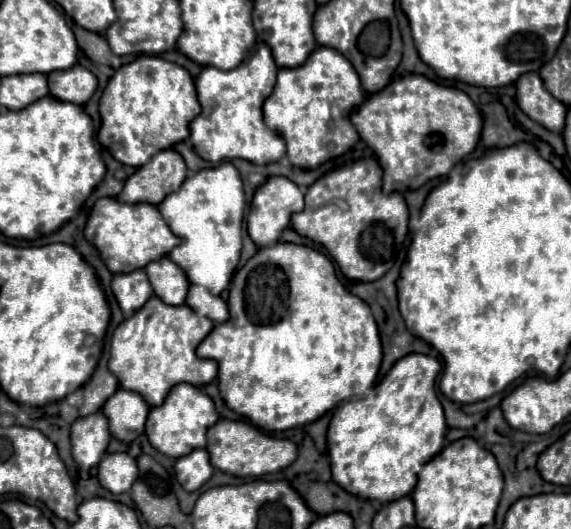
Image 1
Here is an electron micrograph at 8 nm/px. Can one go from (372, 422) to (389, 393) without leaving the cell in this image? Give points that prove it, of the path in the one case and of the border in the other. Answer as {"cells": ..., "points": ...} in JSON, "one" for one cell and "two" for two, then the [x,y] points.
{"cells":"one","points":[[372,420]]}

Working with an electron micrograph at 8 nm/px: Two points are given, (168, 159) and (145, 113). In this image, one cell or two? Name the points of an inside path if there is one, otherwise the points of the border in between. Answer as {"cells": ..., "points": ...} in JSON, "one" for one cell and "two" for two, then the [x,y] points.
{"cells":"two","points":[[138,168],[147,164],[147,162],[155,154],[157,154],[158,151],[173,148]]}

